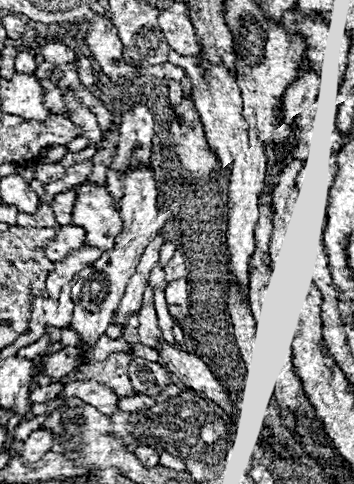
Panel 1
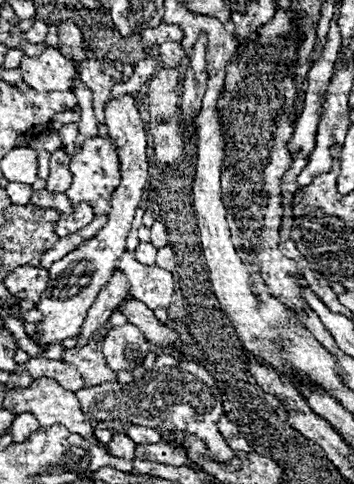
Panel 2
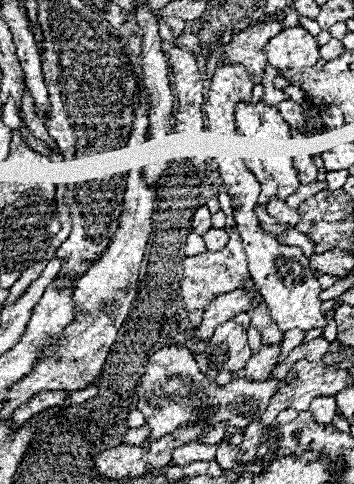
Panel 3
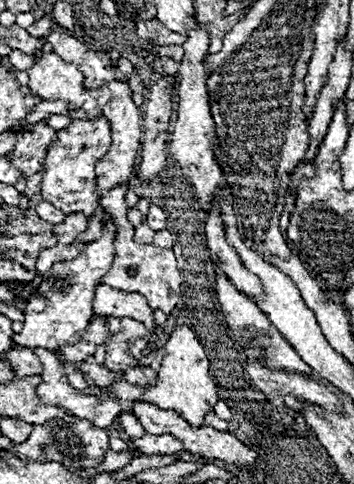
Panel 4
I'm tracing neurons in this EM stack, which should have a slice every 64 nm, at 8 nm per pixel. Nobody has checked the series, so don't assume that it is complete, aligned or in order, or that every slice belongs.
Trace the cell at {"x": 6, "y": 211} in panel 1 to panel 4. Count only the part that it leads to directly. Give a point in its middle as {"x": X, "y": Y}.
{"x": 11, "y": 198}

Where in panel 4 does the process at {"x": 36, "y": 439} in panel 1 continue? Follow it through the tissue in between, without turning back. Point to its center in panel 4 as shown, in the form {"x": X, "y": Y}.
{"x": 18, "y": 431}

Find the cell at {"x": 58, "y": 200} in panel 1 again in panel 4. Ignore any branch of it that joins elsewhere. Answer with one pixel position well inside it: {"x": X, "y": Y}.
{"x": 33, "y": 191}

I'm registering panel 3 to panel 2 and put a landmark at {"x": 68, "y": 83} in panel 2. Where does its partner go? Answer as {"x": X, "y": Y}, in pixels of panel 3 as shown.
{"x": 280, "y": 58}

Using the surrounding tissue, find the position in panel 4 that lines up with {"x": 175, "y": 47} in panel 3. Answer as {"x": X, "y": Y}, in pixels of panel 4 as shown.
{"x": 168, "y": 73}

